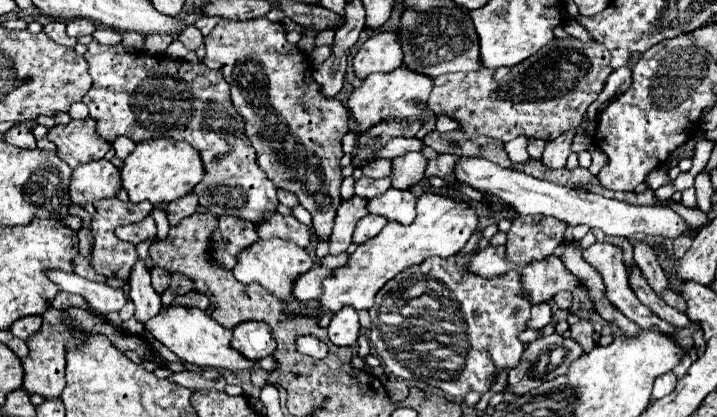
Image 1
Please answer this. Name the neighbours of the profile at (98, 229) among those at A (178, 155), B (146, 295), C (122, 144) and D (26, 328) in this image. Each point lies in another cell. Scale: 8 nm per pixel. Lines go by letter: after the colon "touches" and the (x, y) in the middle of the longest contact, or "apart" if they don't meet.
A: touches (142, 201)
B: touches (131, 270)
C: apart
D: apart

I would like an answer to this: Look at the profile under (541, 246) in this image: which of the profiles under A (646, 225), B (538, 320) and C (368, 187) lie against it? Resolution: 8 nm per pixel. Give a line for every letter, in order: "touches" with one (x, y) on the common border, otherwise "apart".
A: touches (547, 216)
B: apart
C: apart

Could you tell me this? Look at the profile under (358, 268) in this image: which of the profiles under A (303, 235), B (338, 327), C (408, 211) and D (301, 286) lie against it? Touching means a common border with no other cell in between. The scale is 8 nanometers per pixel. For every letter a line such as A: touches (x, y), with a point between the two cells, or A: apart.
A: apart
B: touches (346, 306)
C: touches (411, 221)
D: touches (321, 285)

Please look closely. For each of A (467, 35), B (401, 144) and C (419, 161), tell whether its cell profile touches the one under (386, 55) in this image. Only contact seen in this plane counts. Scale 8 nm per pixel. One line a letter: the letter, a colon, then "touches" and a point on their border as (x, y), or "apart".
A: touches (400, 47)
B: apart
C: apart

